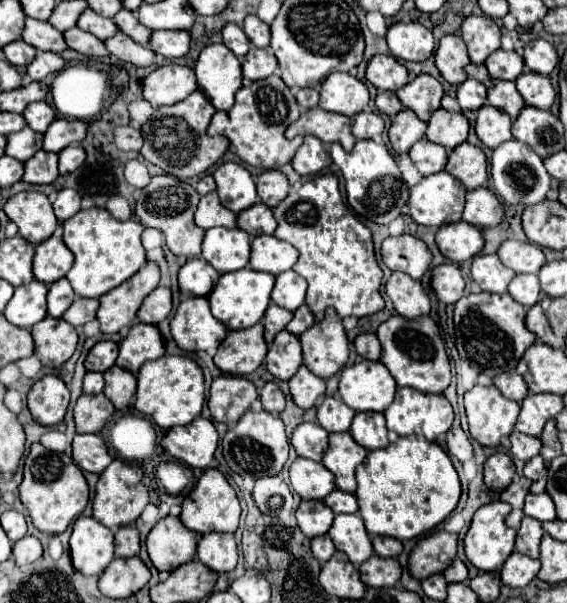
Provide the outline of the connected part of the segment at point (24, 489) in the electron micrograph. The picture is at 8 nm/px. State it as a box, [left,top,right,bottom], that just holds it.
[19,442,89,534]

